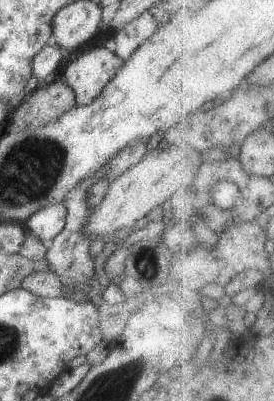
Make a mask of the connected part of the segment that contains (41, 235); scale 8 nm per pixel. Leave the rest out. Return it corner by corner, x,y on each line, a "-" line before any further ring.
54,203
36,211
26,221
27,231
31,231
41,241
51,241
63,231
68,211
64,203

